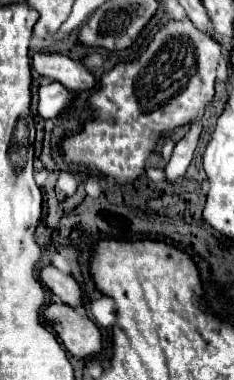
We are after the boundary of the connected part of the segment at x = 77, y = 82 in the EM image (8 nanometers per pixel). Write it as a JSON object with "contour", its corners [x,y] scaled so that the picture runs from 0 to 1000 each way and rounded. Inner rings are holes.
{"contour":[[[150,139],[141,182],[175,203],[261,213],[303,239],[380,239],[406,229],[406,203],[363,171],[252,139]]]}

